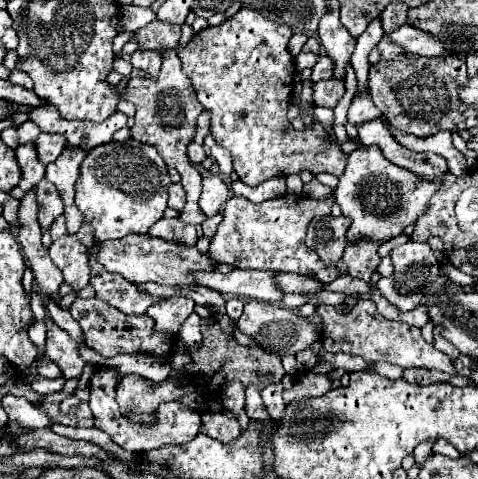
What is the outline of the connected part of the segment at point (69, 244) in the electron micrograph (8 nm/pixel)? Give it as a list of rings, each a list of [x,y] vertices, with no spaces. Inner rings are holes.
[[[64,235],[50,245],[50,257],[64,275],[64,283],[70,283],[74,291],[84,289],[90,283],[88,249],[76,235]]]

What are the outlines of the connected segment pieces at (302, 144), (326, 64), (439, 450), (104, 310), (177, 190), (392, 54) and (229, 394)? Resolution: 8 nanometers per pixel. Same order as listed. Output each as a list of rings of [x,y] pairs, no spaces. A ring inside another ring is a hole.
[[[242,7],[234,17],[226,19],[222,25],[206,27],[204,31],[196,33],[186,47],[178,47],[180,27],[158,19],[154,19],[152,23],[134,33],[134,39],[138,41],[140,49],[156,49],[160,53],[164,49],[178,49],[178,55],[182,59],[182,69],[190,77],[198,101],[212,115],[210,133],[214,135],[218,145],[222,145],[232,153],[234,171],[238,173],[240,181],[244,181],[250,187],[276,175],[288,177],[292,173],[298,175],[302,171],[310,171],[312,175],[330,173],[340,177],[348,163],[348,155],[338,147],[332,133],[326,131],[318,121],[312,123],[310,127],[304,127],[304,131],[296,131],[286,117],[296,77],[296,61],[288,51],[290,37],[292,29],[288,25],[280,25],[272,19],[266,19],[258,11],[248,7]]]
[[[320,55],[318,59],[316,59],[316,65],[312,67],[312,81],[320,81],[320,79],[328,79],[328,77],[332,77],[334,75],[334,63],[332,63],[332,59],[328,57],[328,55]]]
[[[441,439],[434,443],[433,452],[436,454],[443,454],[451,459],[460,457],[460,452],[447,440]]]
[[[92,297],[92,299],[76,299],[70,305],[72,317],[80,323],[84,331],[86,345],[100,353],[102,357],[114,357],[118,353],[150,353],[156,357],[166,357],[172,353],[174,339],[162,333],[154,333],[154,321],[144,315],[124,315],[108,303]]]
[[[172,183],[170,189],[168,189],[168,195],[170,195],[168,197],[168,207],[176,209],[176,211],[182,211],[184,205],[186,205],[186,193],[184,193],[182,185],[180,183]]]
[[[382,37],[382,41],[378,43],[378,49],[382,53],[382,59],[396,59],[400,53],[404,53],[404,49],[400,45],[396,45],[394,41],[390,41],[390,37]]]
[[[232,381],[230,385],[224,387],[224,391],[222,391],[222,405],[226,409],[230,409],[238,417],[241,432],[245,431],[250,419],[244,413],[244,385],[240,381]]]

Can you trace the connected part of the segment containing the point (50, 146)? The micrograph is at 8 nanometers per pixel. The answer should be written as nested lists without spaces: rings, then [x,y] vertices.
[[[40,133],[40,137],[36,139],[38,157],[44,161],[44,165],[56,161],[56,157],[64,151],[64,147],[66,147],[66,137],[56,133]]]

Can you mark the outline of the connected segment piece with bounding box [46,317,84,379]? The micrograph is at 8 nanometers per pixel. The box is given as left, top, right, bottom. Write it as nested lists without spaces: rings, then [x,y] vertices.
[[[46,317],[46,327],[48,327],[48,333],[46,333],[46,357],[52,359],[64,379],[76,379],[82,375],[82,357],[78,353],[78,343],[70,339],[70,335],[60,329],[50,317]]]

